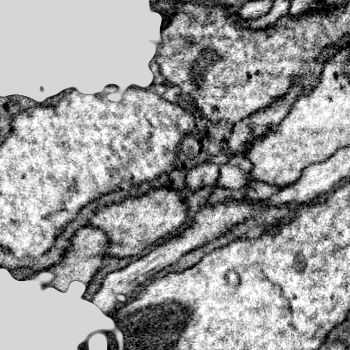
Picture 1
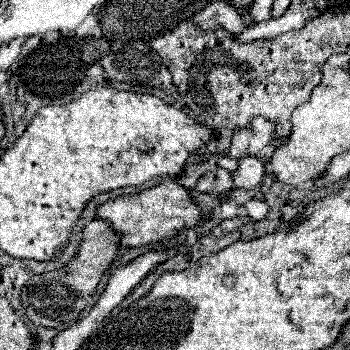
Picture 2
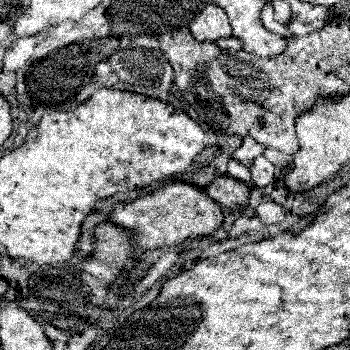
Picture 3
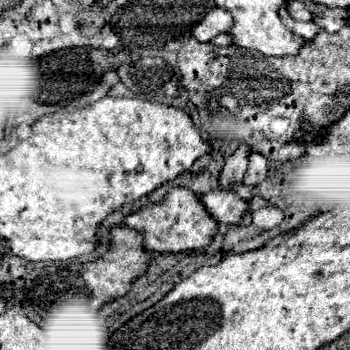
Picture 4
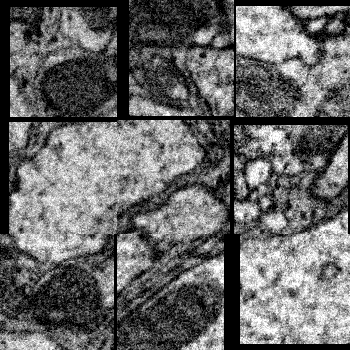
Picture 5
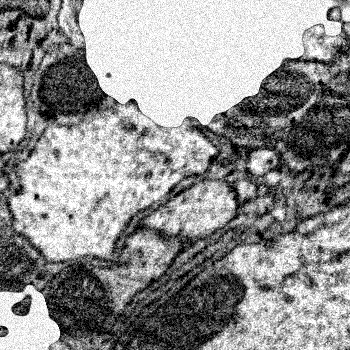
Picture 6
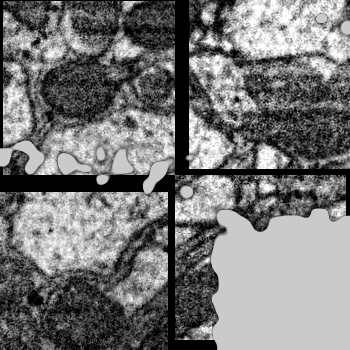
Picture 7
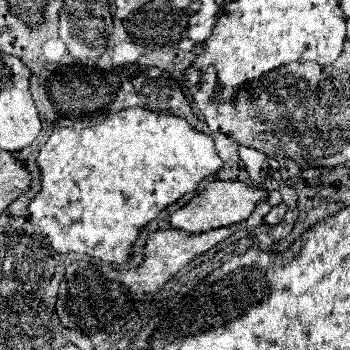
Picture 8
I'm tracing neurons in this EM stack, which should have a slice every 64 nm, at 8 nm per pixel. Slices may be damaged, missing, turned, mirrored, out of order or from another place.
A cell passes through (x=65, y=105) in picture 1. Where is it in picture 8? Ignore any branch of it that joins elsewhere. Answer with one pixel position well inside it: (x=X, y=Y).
(x=97, y=186)

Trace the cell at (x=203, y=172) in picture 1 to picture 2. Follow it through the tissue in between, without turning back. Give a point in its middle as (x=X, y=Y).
(x=219, y=182)

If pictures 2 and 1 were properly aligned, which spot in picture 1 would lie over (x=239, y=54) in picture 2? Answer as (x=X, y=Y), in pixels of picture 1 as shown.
(x=243, y=54)

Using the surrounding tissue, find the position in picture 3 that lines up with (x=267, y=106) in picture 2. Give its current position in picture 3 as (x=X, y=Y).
(x=269, y=107)

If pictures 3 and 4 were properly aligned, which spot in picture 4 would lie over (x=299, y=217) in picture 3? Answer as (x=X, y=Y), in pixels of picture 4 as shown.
(x=296, y=216)

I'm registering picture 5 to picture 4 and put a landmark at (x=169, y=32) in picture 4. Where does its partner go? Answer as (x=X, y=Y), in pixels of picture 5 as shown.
(x=172, y=30)

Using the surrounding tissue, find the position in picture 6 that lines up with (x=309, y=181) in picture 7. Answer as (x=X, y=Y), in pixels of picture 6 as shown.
(x=312, y=190)

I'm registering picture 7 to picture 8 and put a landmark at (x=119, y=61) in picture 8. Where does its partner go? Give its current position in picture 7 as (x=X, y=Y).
(x=124, y=63)

